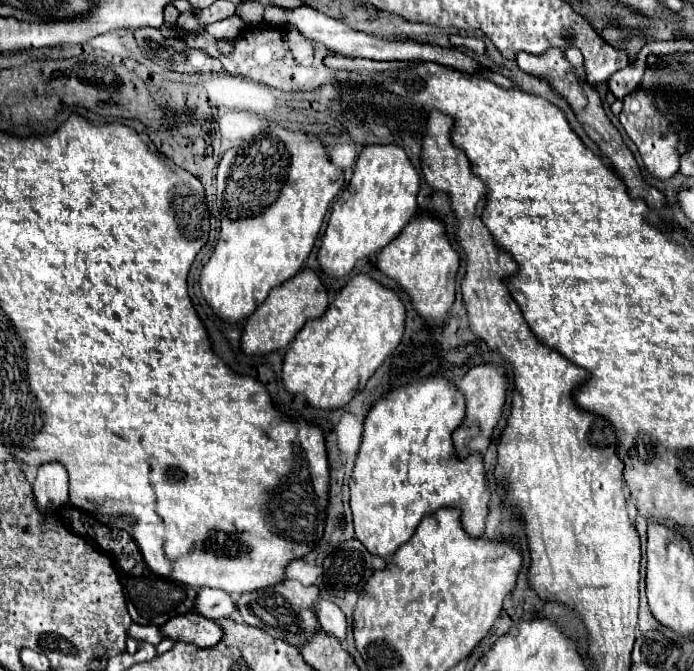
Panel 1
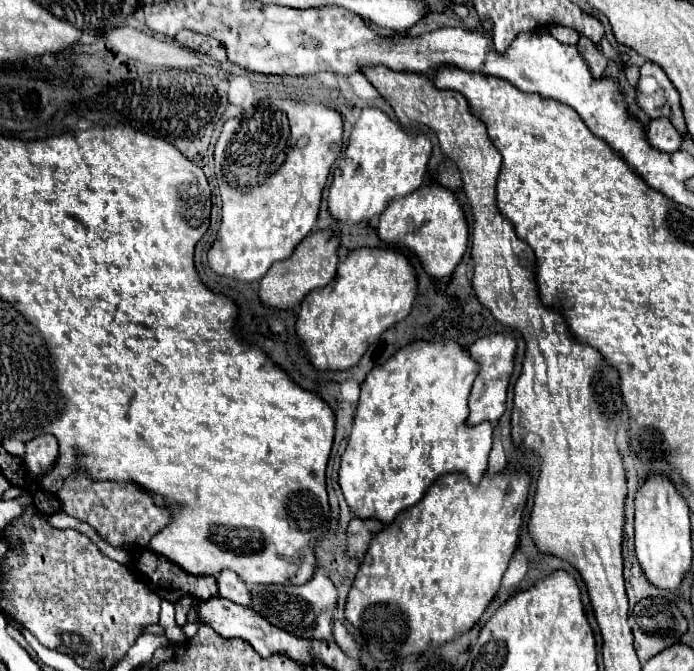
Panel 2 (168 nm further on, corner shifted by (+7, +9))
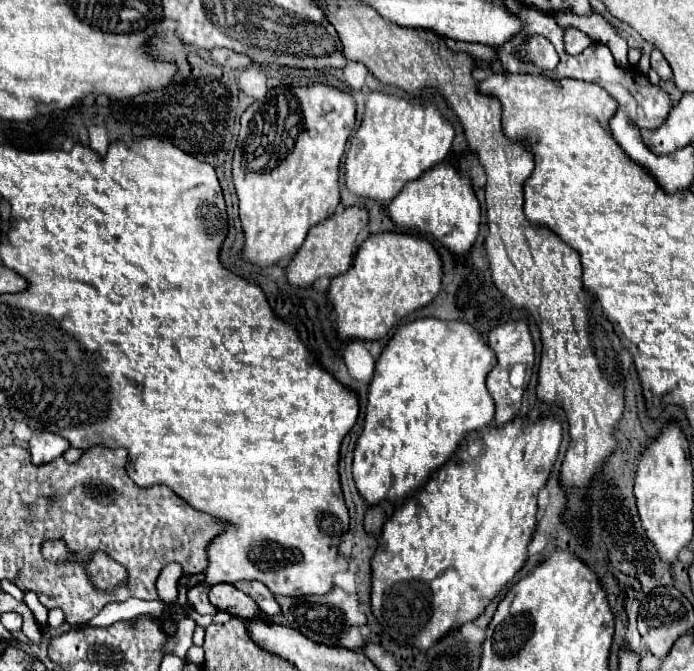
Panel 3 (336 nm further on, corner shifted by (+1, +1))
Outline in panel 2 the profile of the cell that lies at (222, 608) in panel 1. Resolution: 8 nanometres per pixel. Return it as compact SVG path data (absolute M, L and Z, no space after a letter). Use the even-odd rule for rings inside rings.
M224 570L216 576L216 584L218 584L218 596L232 600L236 604L248 606L250 604L250 590L244 582L240 582L240 578L232 572L232 570Z

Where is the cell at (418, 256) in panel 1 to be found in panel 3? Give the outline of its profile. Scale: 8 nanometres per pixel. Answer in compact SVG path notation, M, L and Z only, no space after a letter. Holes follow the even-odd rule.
M438 162L438 166L434 166L434 170L426 170L418 182L410 182L410 186L390 202L388 214L398 228L434 236L454 254L470 250L480 226L480 202L472 180L450 162Z

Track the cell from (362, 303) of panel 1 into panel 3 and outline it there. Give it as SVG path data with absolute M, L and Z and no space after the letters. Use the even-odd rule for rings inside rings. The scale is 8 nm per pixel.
M406 232L370 234L346 274L332 278L328 298L338 314L340 340L374 340L388 334L406 314L426 306L442 290L442 258L422 236Z

